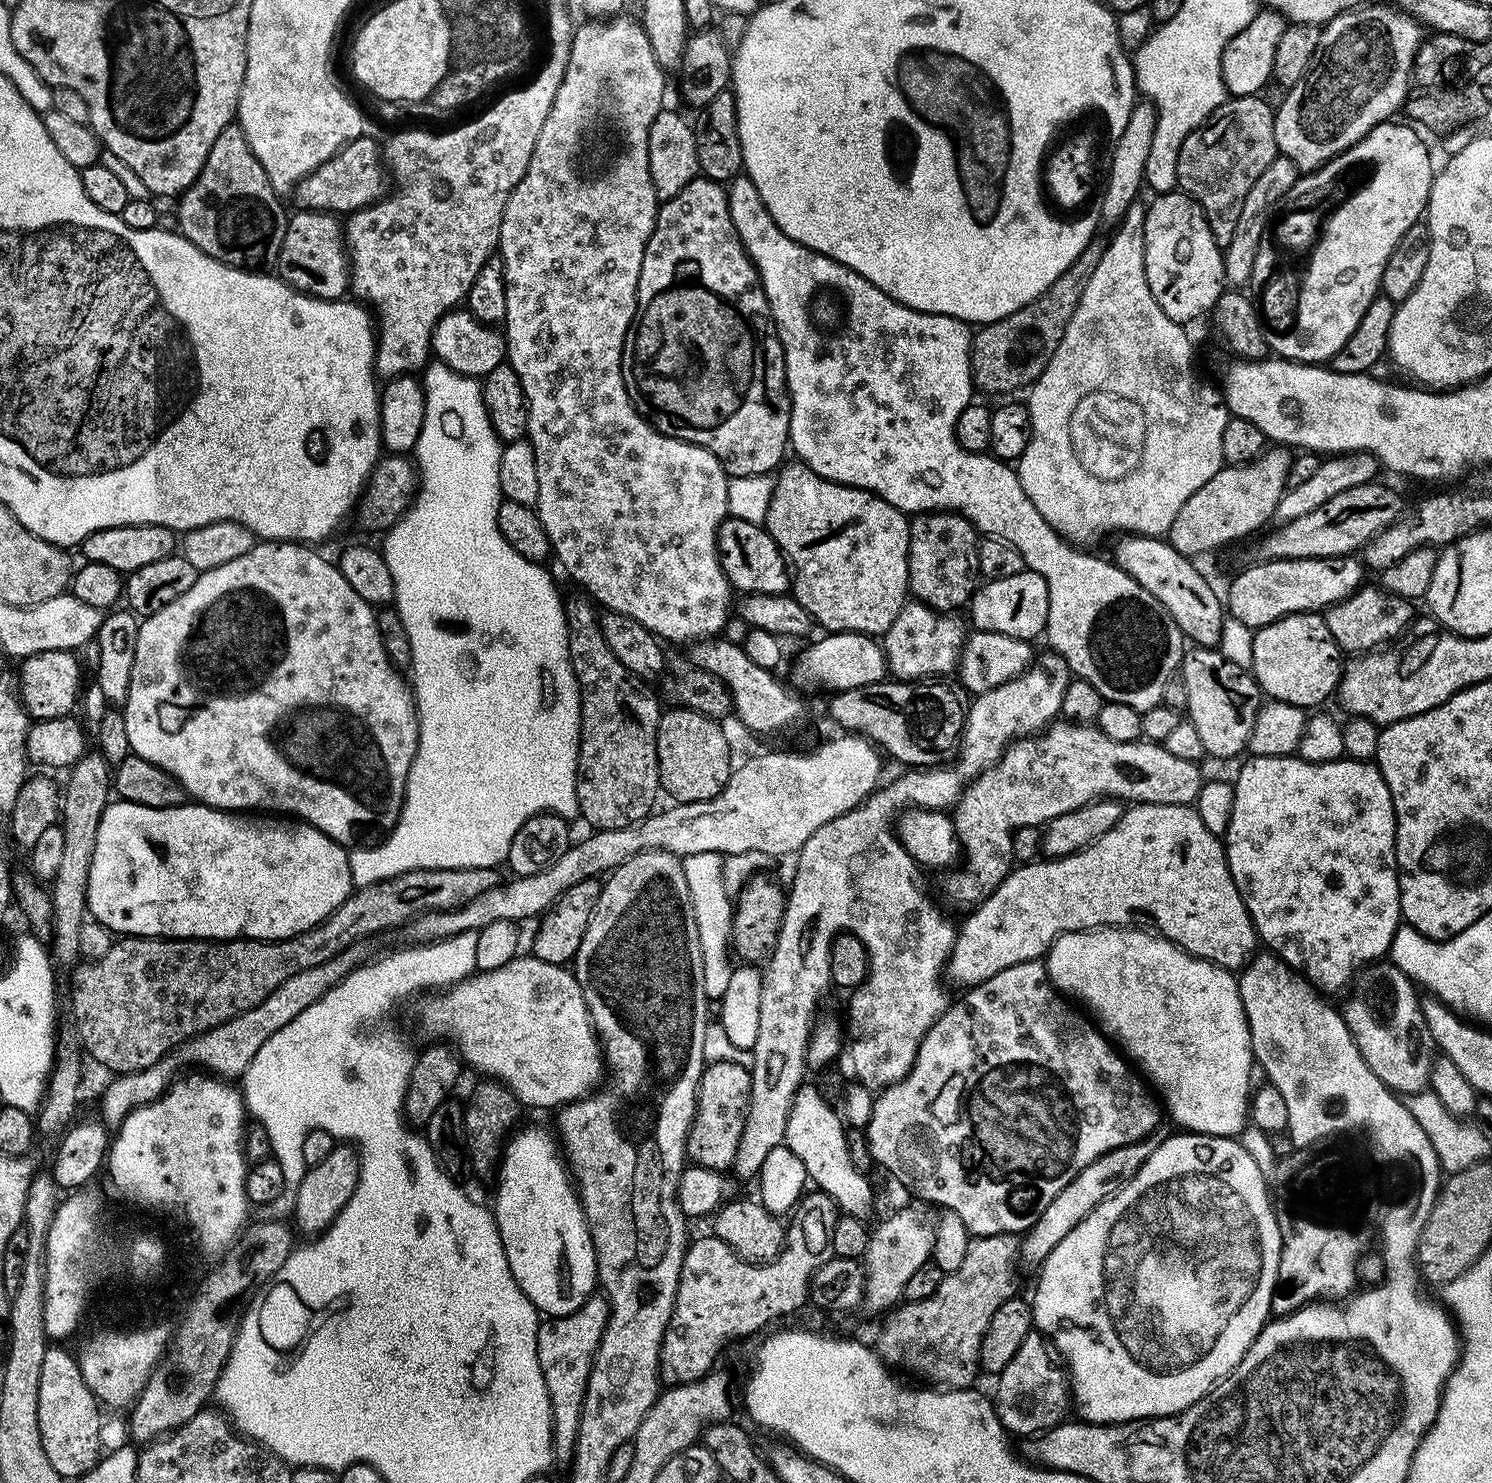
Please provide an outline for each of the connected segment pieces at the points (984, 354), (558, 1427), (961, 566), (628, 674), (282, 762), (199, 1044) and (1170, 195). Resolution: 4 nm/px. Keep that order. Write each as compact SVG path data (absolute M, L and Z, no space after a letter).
M1093 242L1085 246L1082 254L1066 271L1053 282L1037 300L1014 310L1001 320L983 325L972 337L972 382L977 389L984 392L1016 392L1019 388L1027 389L1035 384L1042 370L1050 362L1054 350L1062 342L1066 334L1066 326L1070 326L1070 318L1074 318L1074 310L1078 306L1078 298L1082 298L1082 290L1086 290L1086 282L1090 282L1090 274L1094 274L1094 266L1098 266L1098 258L1102 258L1104 244Z
M593 1294L578 1310L545 1319L538 1330L538 1366L542 1366L542 1378L546 1378L546 1390L552 1407L552 1450L557 1465L567 1465L572 1458L574 1442L578 1438L582 1398L590 1378L592 1359L608 1321L609 1307L603 1295Z
M951 510L921 512L911 517L908 547L908 591L934 612L952 614L969 603L978 587L980 540L973 524Z
M588 598L584 600L568 600L566 611L568 613L568 649L570 650L570 658L572 659L572 669L576 675L576 681L580 687L580 756L576 760L576 797L578 798L578 806L580 807L580 816L588 824L593 824L593 829L609 832L615 828L628 828L634 822L645 820L647 816L652 815L657 807L656 795L661 795L660 778L659 778L659 758L656 749L656 736L659 734L659 720L662 713L660 700L651 692L649 681L640 679L630 670L626 670L626 666L622 666L622 662L618 662L618 658L614 658L614 654L610 650L610 646L606 642L603 632L600 630L598 623L597 609L594 607L593 601Z
M287 540L258 542L246 554L242 554L242 558L234 558L234 562L226 562L226 566L218 566L214 570L199 573L194 586L190 586L190 590L186 590L186 594L182 594L182 598L174 598L174 602L170 602L170 606L162 606L162 610L158 610L152 616L143 617L140 620L140 629L138 630L138 646L134 654L134 670L128 687L128 698L122 705L122 711L126 722L126 734L130 737L133 753L146 758L146 762L154 762L154 766L169 772L184 787L185 793L193 801L206 804L210 808L223 808L225 812L237 814L243 813L245 810L267 810L272 814L291 814L303 823L312 824L336 843L348 846L353 843L351 840L355 836L366 835L368 828L374 827L379 820L384 820L387 816L389 818L395 817L399 813L400 805L404 799L404 783L408 781L408 771L414 762L416 747L420 741L420 724L416 720L416 702L413 689L405 677L404 680L400 677L403 675L398 671L396 665L388 659L384 649L384 638L380 634L380 627L376 625L376 612L373 605L367 604L362 598L358 598L358 594L354 594L354 586L350 586L350 582L346 582L346 578L340 573L339 567L333 561L331 564L322 553L315 552L312 548L315 547L304 542L289 542Z
M363 943L351 944L341 956L335 956L333 960L322 962L320 966L302 970L298 974L286 978L286 982L282 982L282 986L278 986L278 990L274 990L274 994L270 994L265 1000L258 1002L258 1006L222 1022L222 1026L214 1026L209 1032L203 1032L200 1036L195 1036L193 1040L187 1040L186 1043L180 1045L177 1051L169 1052L154 1066L137 1072L125 1072L112 1078L100 1096L101 1117L99 1116L99 1119L108 1126L120 1125L131 1114L133 1108L157 1100L161 1094L167 1092L168 1085L177 1079L178 1073L181 1071L179 1068L183 1064L192 1064L188 1066L207 1070L221 1078L243 1077L254 1054L258 1054L258 1050L262 1050L262 1046L271 1036L278 1030L282 1030L282 1026L292 1022L306 1006L310 1006L322 994L330 991L344 975L360 965L365 959L364 947Z
M1173 190L1153 195L1151 198L1152 205L1147 205L1144 227L1144 265L1150 294L1154 294L1158 306L1162 306L1162 310L1171 320L1196 320L1203 312L1204 315L1211 313L1219 296L1226 291L1224 253L1221 245L1216 245L1217 233L1212 231L1209 217L1204 217L1203 210L1196 205L1199 203L1189 193Z

